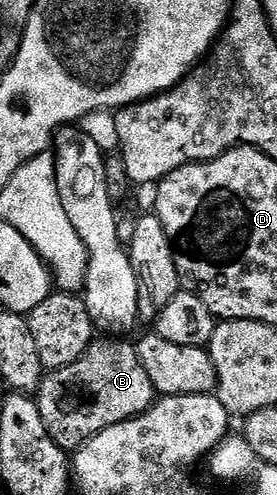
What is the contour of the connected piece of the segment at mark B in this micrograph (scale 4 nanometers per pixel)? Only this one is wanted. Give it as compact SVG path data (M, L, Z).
M96 338L70 366L49 371L40 382L34 399L54 442L72 454L90 438L118 422L126 422L150 410L158 394L136 353L135 343L124 338Z

